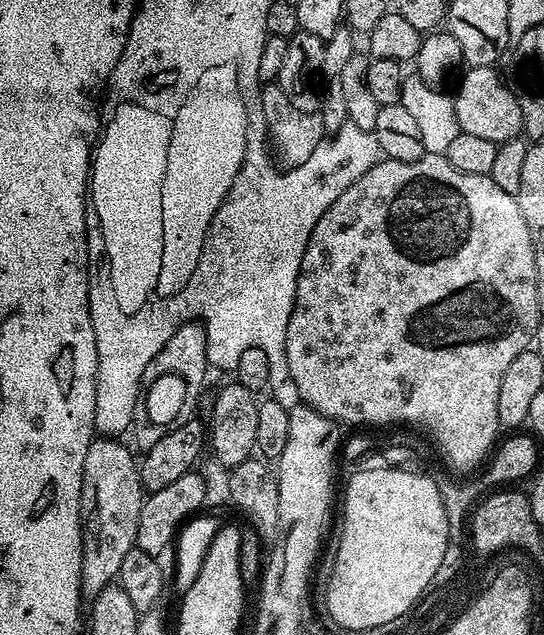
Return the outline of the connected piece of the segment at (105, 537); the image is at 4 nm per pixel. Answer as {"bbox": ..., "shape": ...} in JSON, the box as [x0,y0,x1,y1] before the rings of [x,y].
{"bbox":[80,438,146,601],"shape":[[[96,438],[86,450],[86,462],[82,470],[82,494],[80,495],[80,525],[82,526],[82,590],[85,601],[95,600],[103,588],[108,587],[119,577],[122,558],[136,547],[138,534],[138,514],[142,514],[146,495],[140,483],[140,469],[137,457],[132,457],[133,449],[120,444],[116,438]]]}

